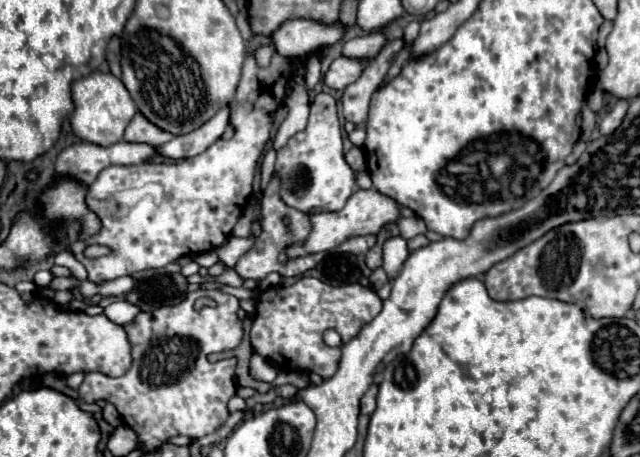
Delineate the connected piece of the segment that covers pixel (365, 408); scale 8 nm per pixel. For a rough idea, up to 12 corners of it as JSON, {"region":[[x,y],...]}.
{"region":[[372,384],[360,400],[360,412],[372,414],[378,386]]}

